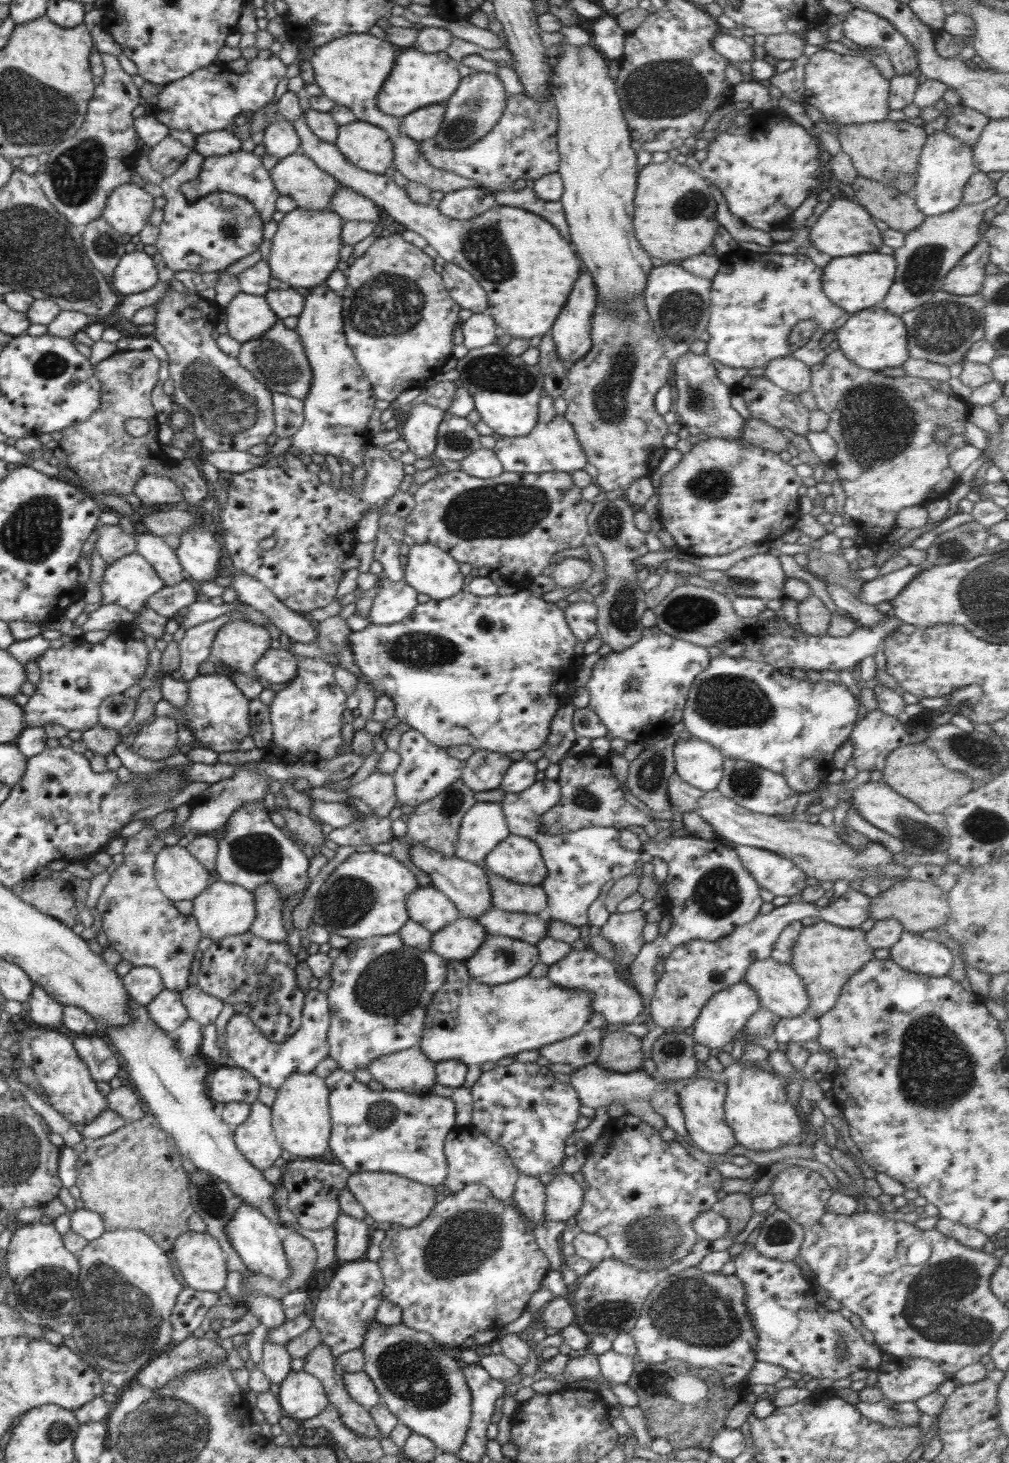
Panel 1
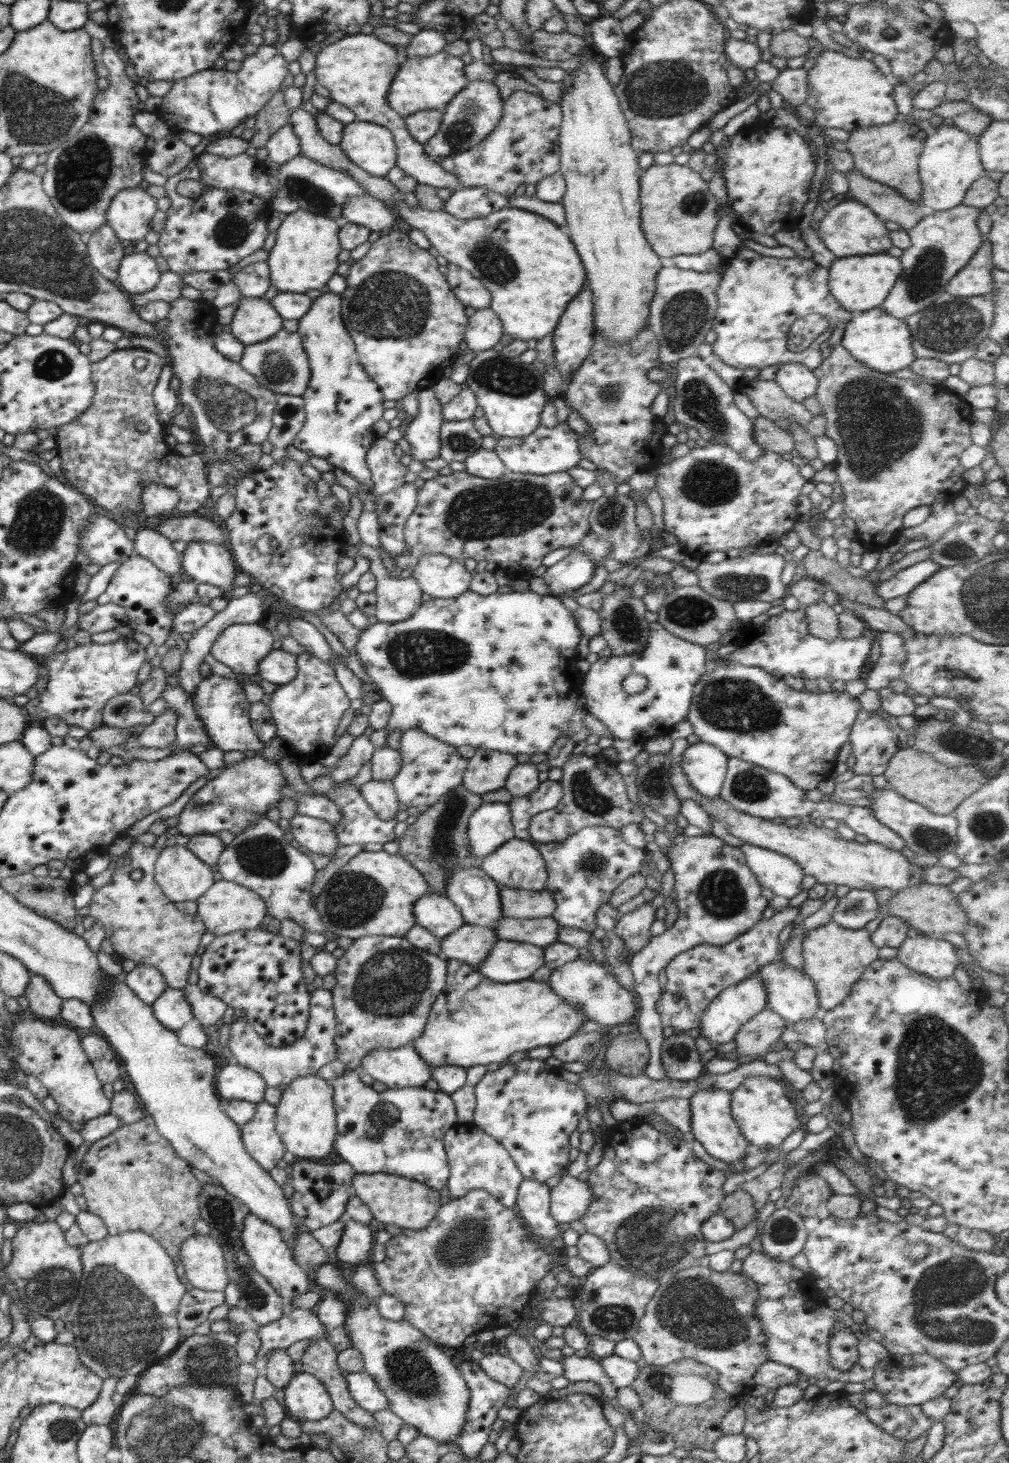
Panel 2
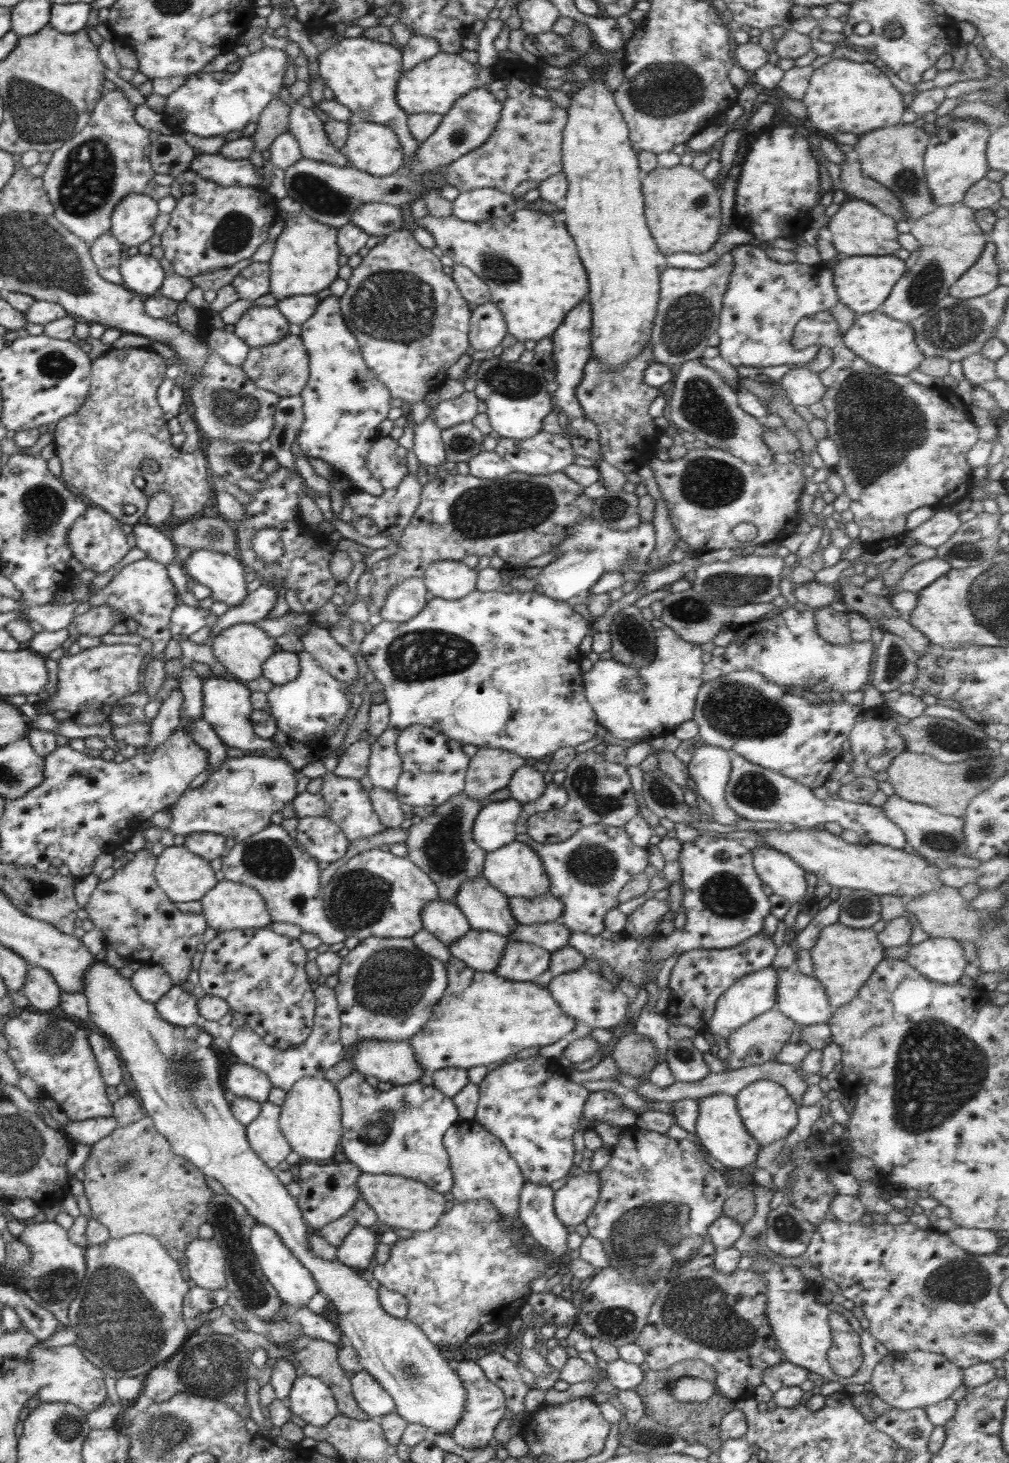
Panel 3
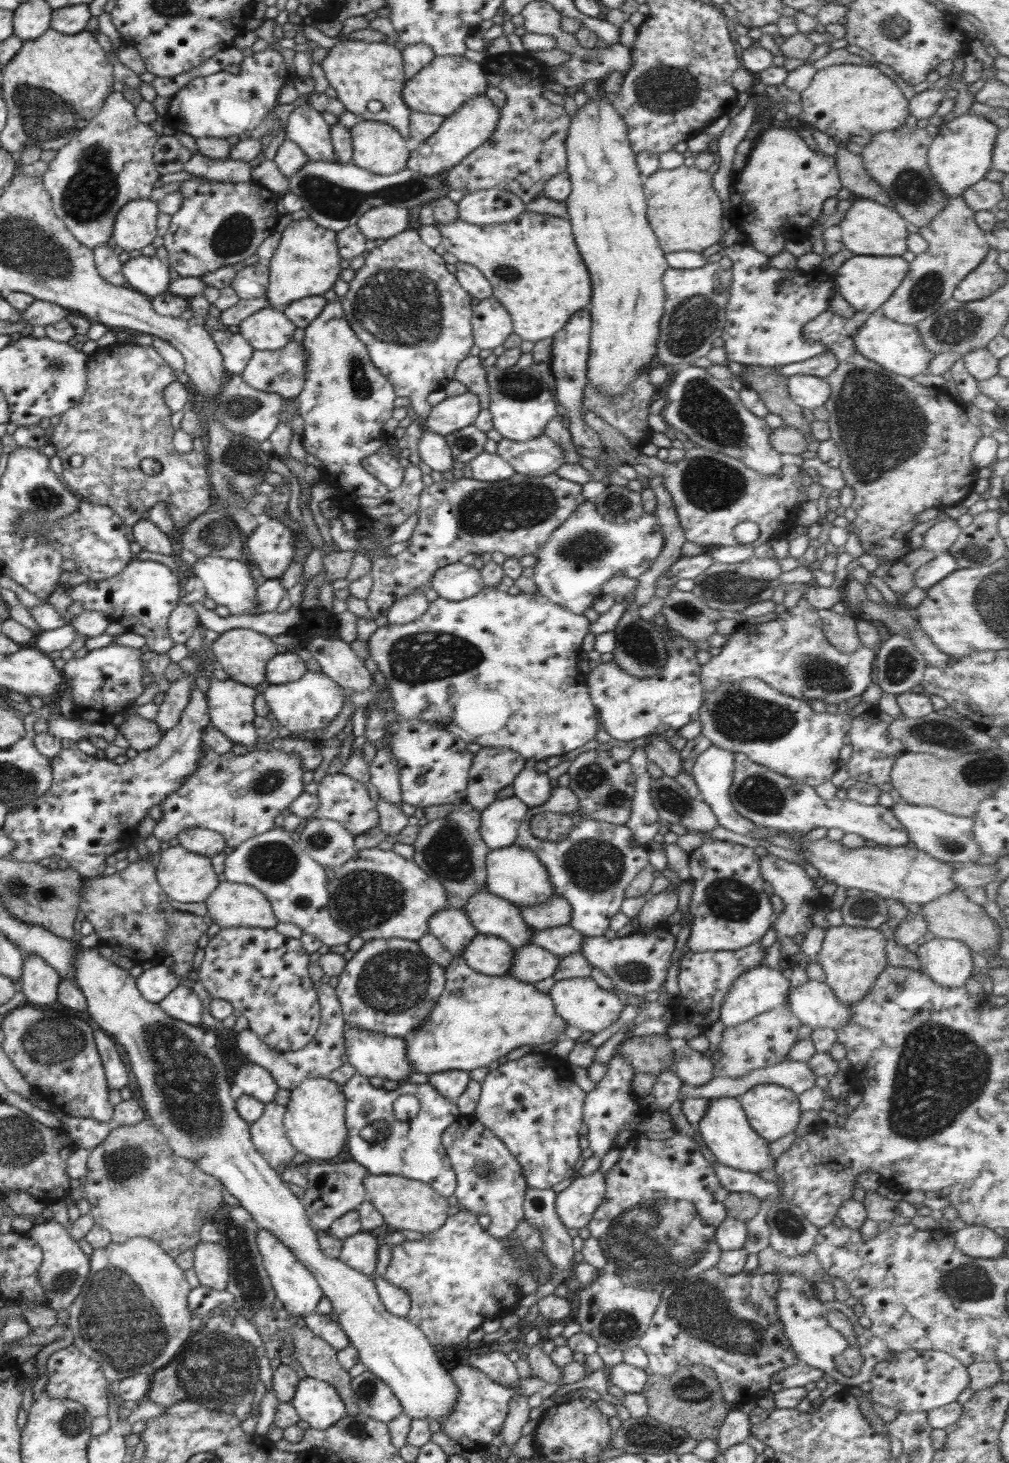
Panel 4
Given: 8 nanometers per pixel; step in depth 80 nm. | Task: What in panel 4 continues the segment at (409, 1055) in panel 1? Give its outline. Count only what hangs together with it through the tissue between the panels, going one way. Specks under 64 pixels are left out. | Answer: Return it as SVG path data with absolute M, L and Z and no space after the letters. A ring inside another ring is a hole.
M347 1024L344 1029L345 1047L347 1062L350 1063L361 1076L380 1077L389 1081L405 1082L406 1077L410 1077L415 1072L415 1068L410 1064L406 1052L404 1038L388 1036L381 1032L370 1032L362 1030L355 1024Z

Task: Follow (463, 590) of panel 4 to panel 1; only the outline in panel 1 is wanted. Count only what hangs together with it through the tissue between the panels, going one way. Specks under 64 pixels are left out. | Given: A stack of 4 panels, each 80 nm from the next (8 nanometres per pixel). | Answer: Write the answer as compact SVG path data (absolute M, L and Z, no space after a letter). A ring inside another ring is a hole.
M430 543L406 547L403 552L404 580L420 594L443 600L462 591L460 563Z

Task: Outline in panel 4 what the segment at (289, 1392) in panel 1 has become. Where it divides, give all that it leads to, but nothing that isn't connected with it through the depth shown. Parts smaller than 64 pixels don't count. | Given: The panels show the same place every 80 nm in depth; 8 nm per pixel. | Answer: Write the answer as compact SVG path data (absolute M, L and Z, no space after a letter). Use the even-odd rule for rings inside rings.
M312 1377L298 1381L295 1395L289 1403L295 1407L301 1420L318 1430L330 1428L346 1415L345 1402L336 1389Z

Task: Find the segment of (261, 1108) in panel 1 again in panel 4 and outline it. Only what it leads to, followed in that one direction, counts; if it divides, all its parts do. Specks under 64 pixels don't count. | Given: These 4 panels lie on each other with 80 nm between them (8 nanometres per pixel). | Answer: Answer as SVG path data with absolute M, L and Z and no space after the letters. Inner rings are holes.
M266 1103L264 1114L250 1125L250 1136L256 1151L273 1169L284 1165L291 1167L297 1154L286 1136L284 1114L286 1107L283 1105Z

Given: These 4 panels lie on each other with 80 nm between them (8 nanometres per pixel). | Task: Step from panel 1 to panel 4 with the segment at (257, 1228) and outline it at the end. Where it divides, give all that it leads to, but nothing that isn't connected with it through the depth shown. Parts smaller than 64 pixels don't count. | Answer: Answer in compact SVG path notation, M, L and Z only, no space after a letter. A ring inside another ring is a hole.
M260 1229L257 1233L257 1247L262 1255L263 1265L270 1277L275 1295L283 1302L284 1309L295 1315L304 1316L316 1312L316 1305L323 1296L322 1289L314 1275L294 1256L294 1253L274 1233Z

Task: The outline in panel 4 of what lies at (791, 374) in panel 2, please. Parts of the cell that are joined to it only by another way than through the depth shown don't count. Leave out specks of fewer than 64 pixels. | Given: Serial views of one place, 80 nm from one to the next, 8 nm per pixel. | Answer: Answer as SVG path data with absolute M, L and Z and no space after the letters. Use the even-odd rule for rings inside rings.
M794 374L789 377L787 387L792 401L802 409L825 406L832 394L830 384L817 376Z

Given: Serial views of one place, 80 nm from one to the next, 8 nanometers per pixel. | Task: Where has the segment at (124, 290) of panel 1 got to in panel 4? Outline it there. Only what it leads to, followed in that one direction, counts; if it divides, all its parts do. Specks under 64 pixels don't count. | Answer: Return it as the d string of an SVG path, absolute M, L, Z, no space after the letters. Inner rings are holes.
M143 255L130 258L124 263L122 273L130 288L149 297L168 291L172 280L169 268L164 266L158 258L148 258Z

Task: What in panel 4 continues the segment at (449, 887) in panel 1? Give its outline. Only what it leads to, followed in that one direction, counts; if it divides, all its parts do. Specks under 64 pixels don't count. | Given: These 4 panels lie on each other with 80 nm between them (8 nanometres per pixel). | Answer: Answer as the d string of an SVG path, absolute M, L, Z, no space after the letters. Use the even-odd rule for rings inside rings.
M488 889L473 894L463 910L478 933L500 937L514 948L531 943L534 928L526 924L520 909Z

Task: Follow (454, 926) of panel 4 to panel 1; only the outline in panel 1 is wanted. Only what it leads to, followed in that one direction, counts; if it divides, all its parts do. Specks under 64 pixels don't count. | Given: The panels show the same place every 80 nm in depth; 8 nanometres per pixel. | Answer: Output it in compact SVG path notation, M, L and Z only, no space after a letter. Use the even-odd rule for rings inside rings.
M416 888L406 899L409 918L432 934L462 916L455 904L438 889Z

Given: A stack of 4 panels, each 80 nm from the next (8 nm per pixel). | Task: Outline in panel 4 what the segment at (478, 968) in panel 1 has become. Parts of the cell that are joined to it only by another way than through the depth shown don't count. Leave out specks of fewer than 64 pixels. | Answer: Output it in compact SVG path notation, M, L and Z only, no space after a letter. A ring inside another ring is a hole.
M532 943L514 949L515 955L509 974L522 982L535 983L551 977L560 962L560 956Z

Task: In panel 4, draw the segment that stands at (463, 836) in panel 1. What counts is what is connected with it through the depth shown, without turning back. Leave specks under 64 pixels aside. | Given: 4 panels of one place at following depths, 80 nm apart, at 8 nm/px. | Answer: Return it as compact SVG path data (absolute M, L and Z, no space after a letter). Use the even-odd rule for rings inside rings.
M507 797L489 804L481 812L480 836L492 849L507 847L517 837L519 824L527 818L529 806L519 798Z

